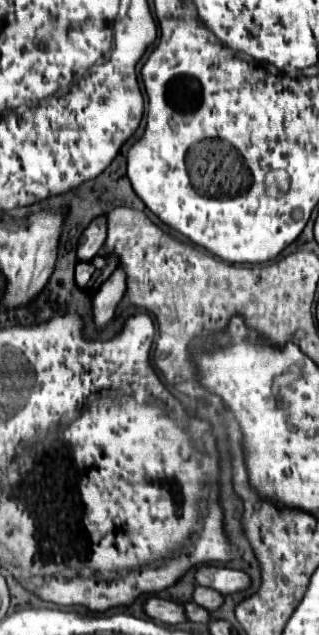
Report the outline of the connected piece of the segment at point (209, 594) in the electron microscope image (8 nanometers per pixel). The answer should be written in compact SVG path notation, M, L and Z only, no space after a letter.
M197 586L197 588L195 588L195 594L193 594L193 602L197 602L197 604L203 606L203 608L207 608L209 612L215 612L217 608L223 606L225 598L223 598L223 594L219 594L219 592L211 590L211 588Z

